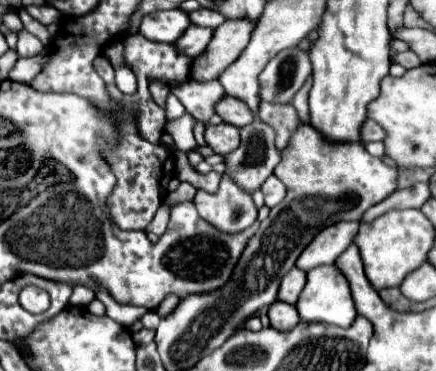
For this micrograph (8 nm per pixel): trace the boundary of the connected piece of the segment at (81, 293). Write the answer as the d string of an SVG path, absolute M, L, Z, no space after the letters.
M75 286L75 288L73 288L73 294L71 294L71 298L69 298L69 304L71 304L71 306L85 308L93 298L95 298L95 294L91 294L91 292L89 292L89 288Z

